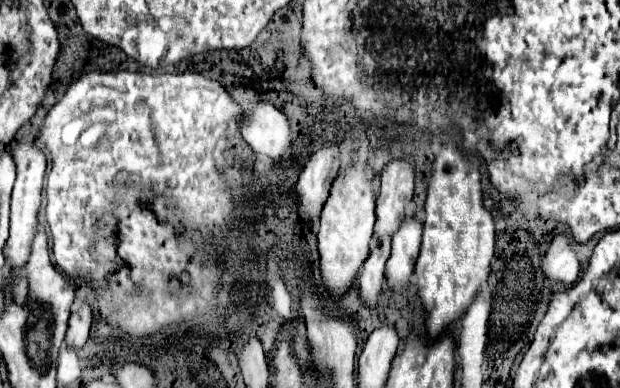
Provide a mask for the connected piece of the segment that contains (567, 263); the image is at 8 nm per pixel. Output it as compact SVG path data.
M557 234L541 260L541 272L551 282L571 286L579 276L579 260L571 248L571 238L567 234Z

